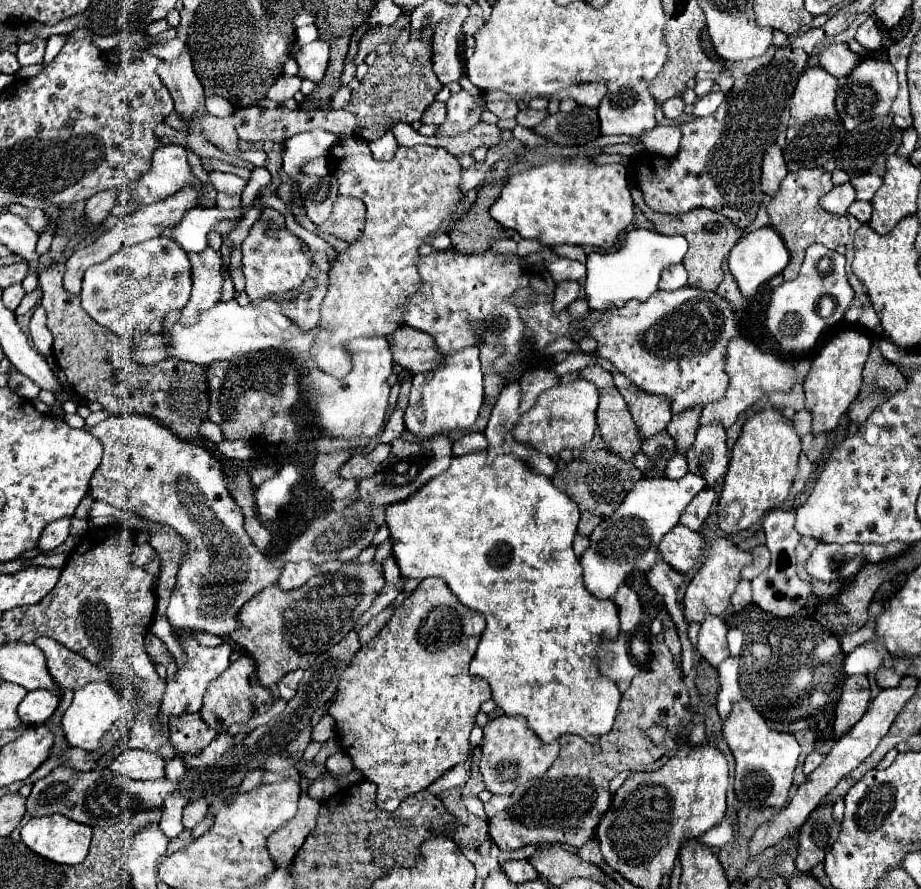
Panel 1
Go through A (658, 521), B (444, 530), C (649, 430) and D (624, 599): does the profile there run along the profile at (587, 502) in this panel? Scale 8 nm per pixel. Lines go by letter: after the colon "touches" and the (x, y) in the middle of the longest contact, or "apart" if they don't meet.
A: touches (617, 506)
B: touches (570, 500)
C: apart
D: apart

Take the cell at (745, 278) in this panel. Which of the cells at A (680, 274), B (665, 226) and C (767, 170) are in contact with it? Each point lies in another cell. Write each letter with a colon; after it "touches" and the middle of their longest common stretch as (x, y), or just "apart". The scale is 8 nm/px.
A: apart
B: touches (732, 246)
C: apart

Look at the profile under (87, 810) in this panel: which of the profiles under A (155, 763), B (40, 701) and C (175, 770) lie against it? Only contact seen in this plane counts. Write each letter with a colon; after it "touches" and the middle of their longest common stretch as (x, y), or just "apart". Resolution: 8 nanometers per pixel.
A: touches (114, 771)
B: apart
C: touches (170, 781)

